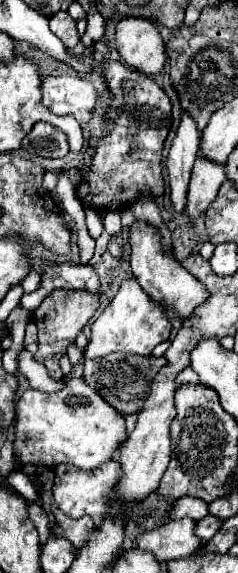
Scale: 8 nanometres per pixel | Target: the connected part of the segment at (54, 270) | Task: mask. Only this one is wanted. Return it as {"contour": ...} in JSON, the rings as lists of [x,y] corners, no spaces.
{"contour":[[[72,262],[48,264],[42,272],[42,282],[38,290],[24,294],[20,300],[20,306],[32,312],[34,308],[38,308],[44,296],[48,296],[54,288],[88,288],[92,292],[98,292],[100,280],[92,270],[92,266],[88,264],[72,264]]]}

